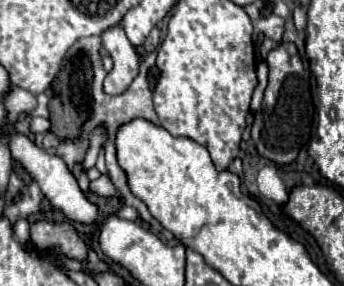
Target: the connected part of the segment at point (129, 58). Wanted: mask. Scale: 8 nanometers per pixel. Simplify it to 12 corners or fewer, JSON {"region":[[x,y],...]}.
{"region":[[121,24],[101,34],[113,62],[121,64],[121,92],[139,72],[139,56]]}

